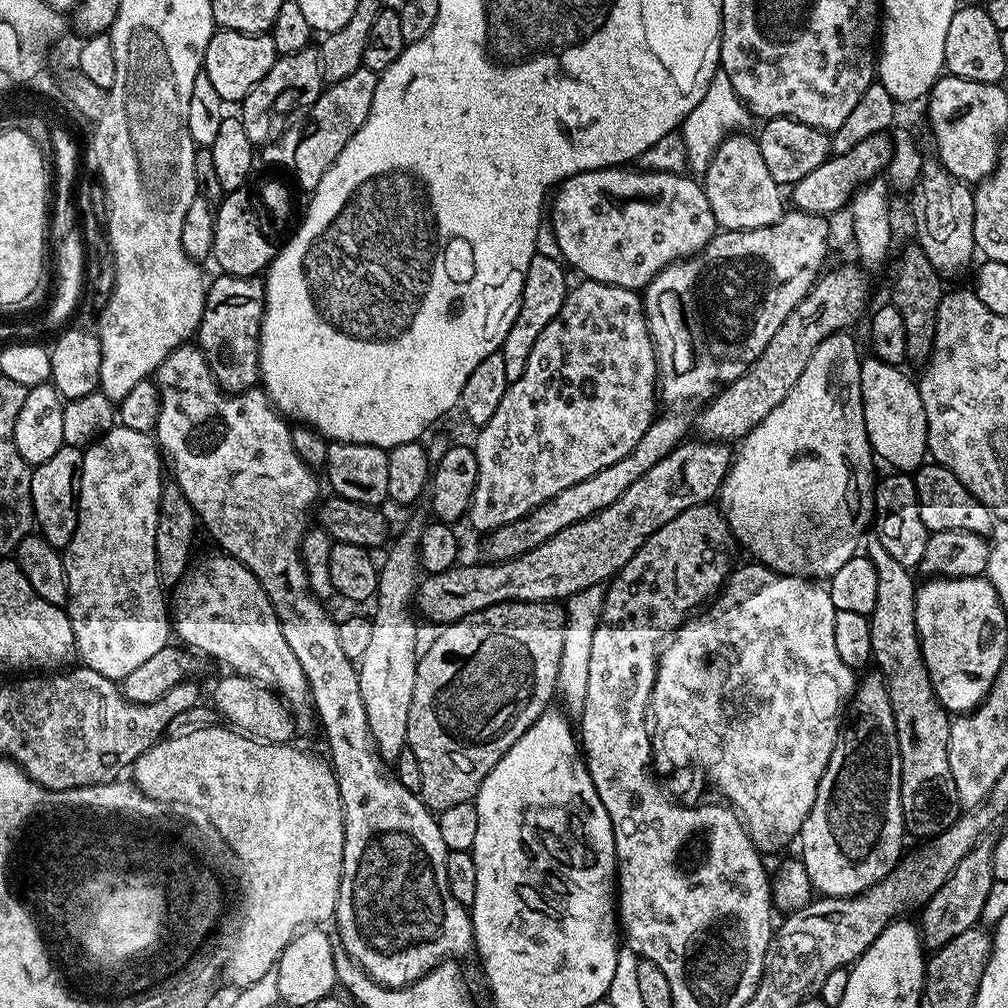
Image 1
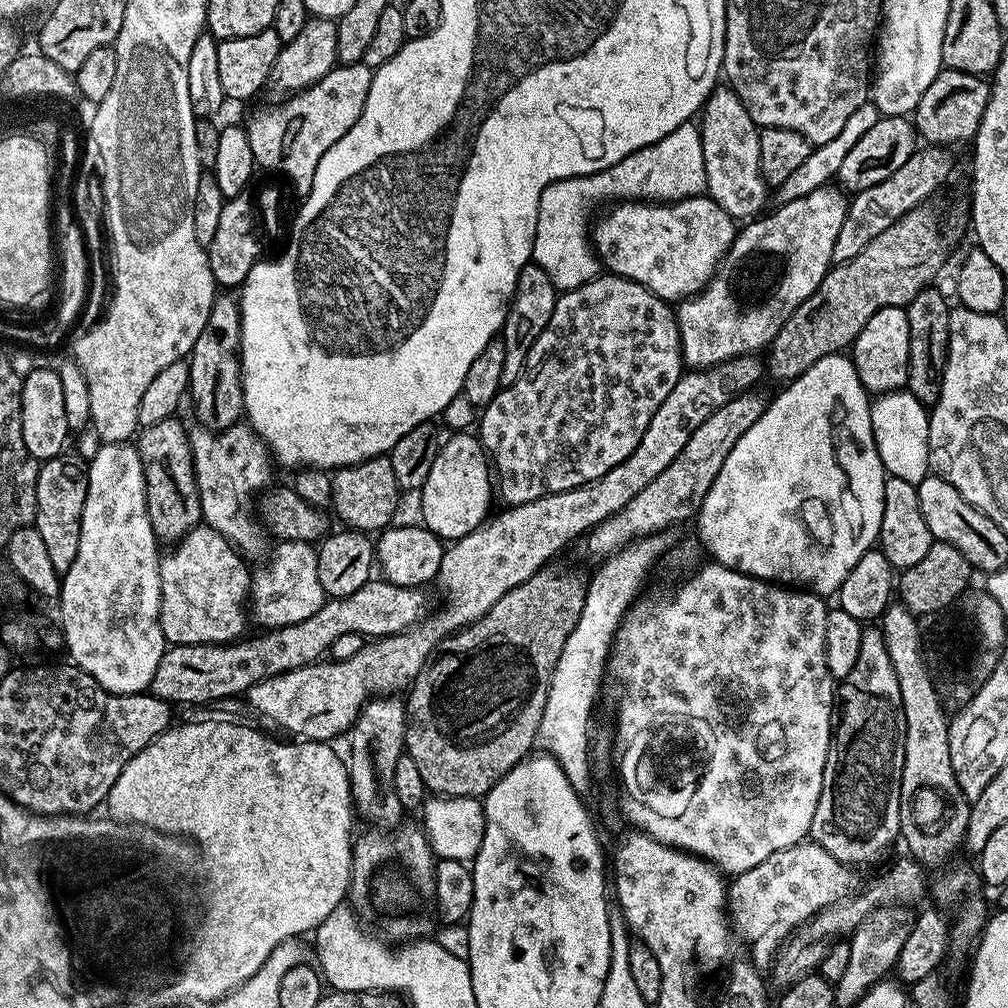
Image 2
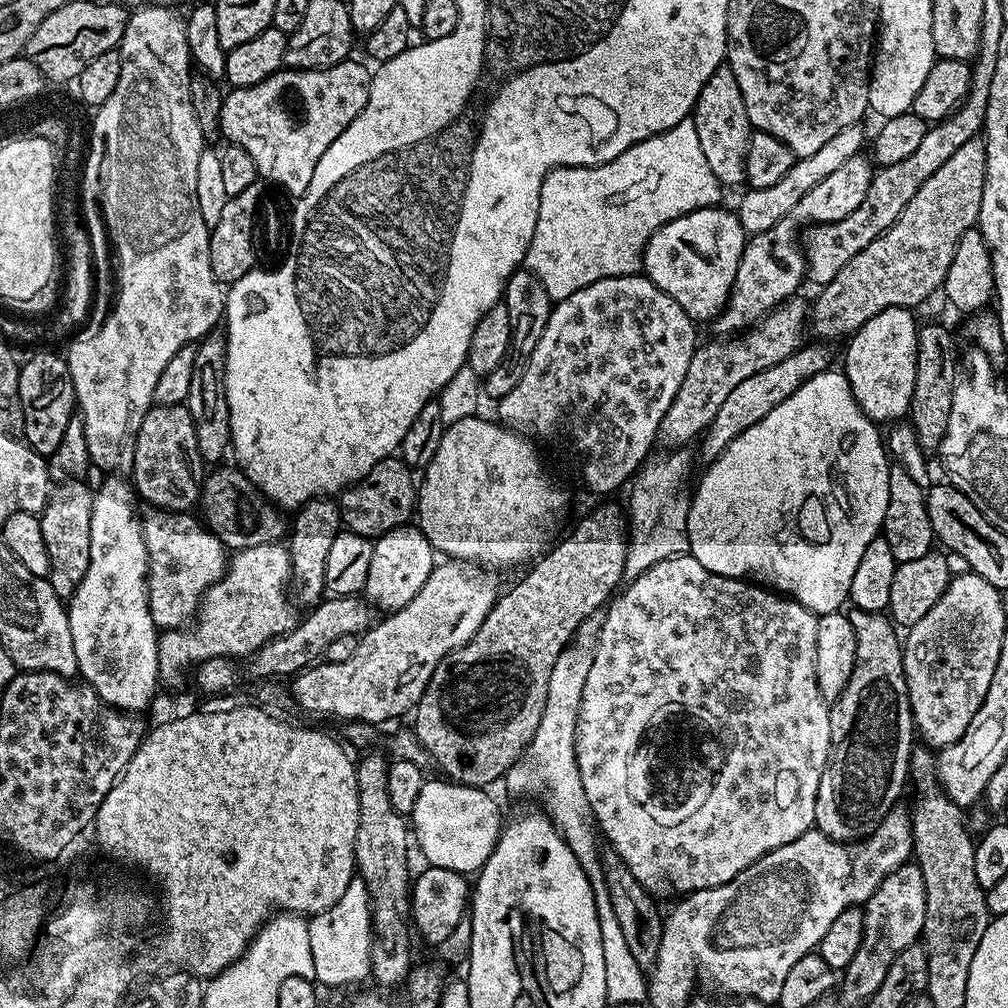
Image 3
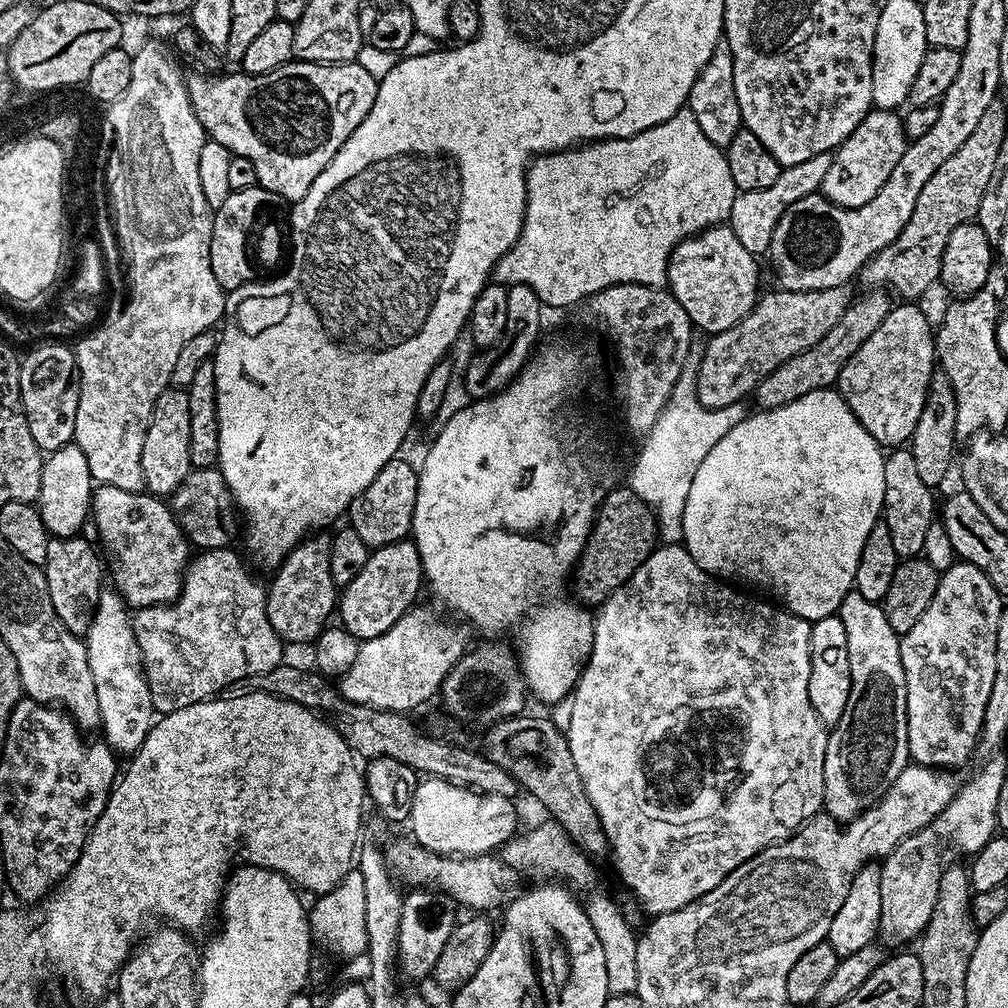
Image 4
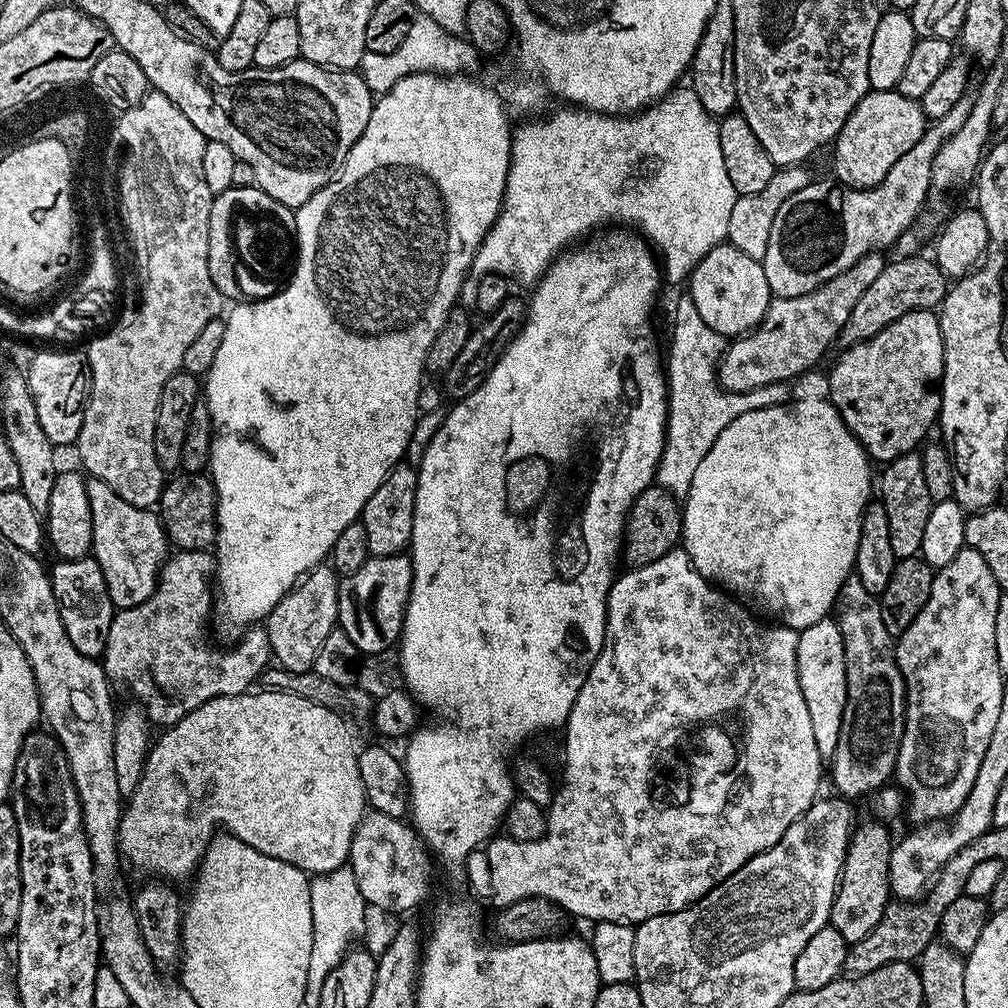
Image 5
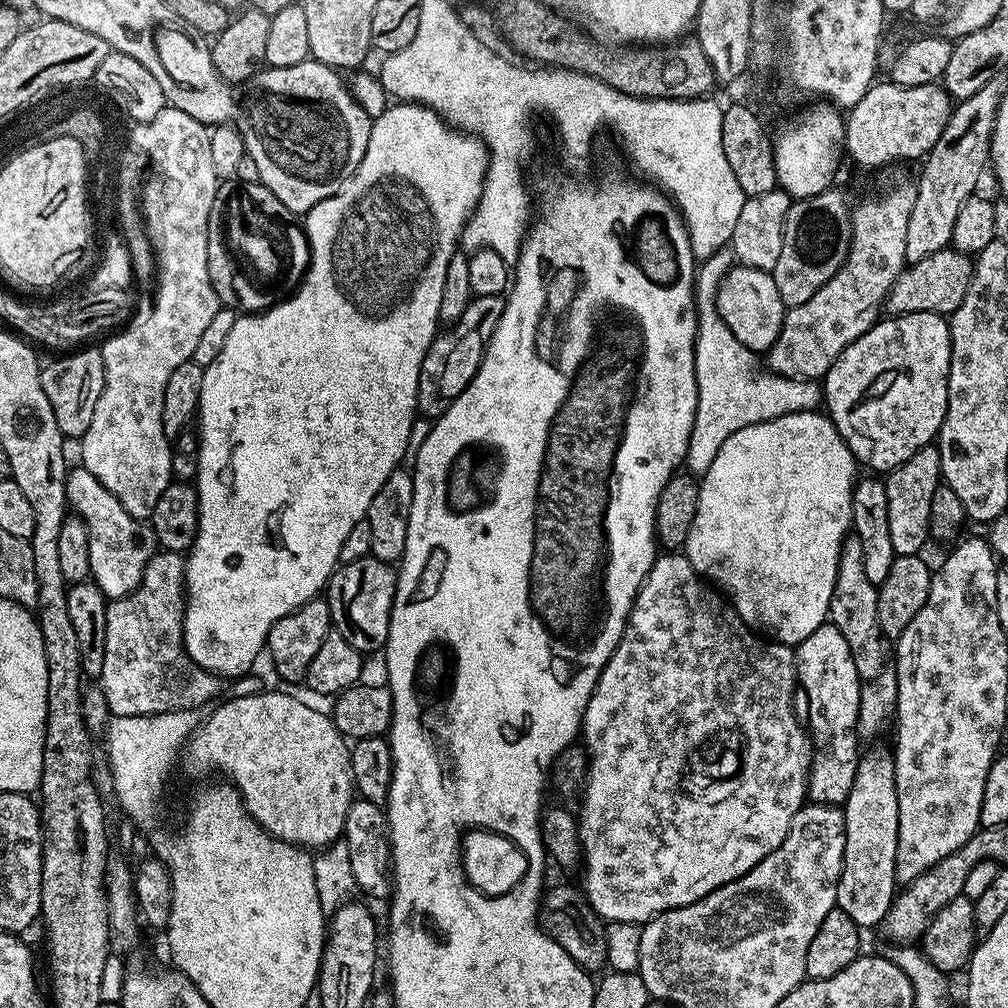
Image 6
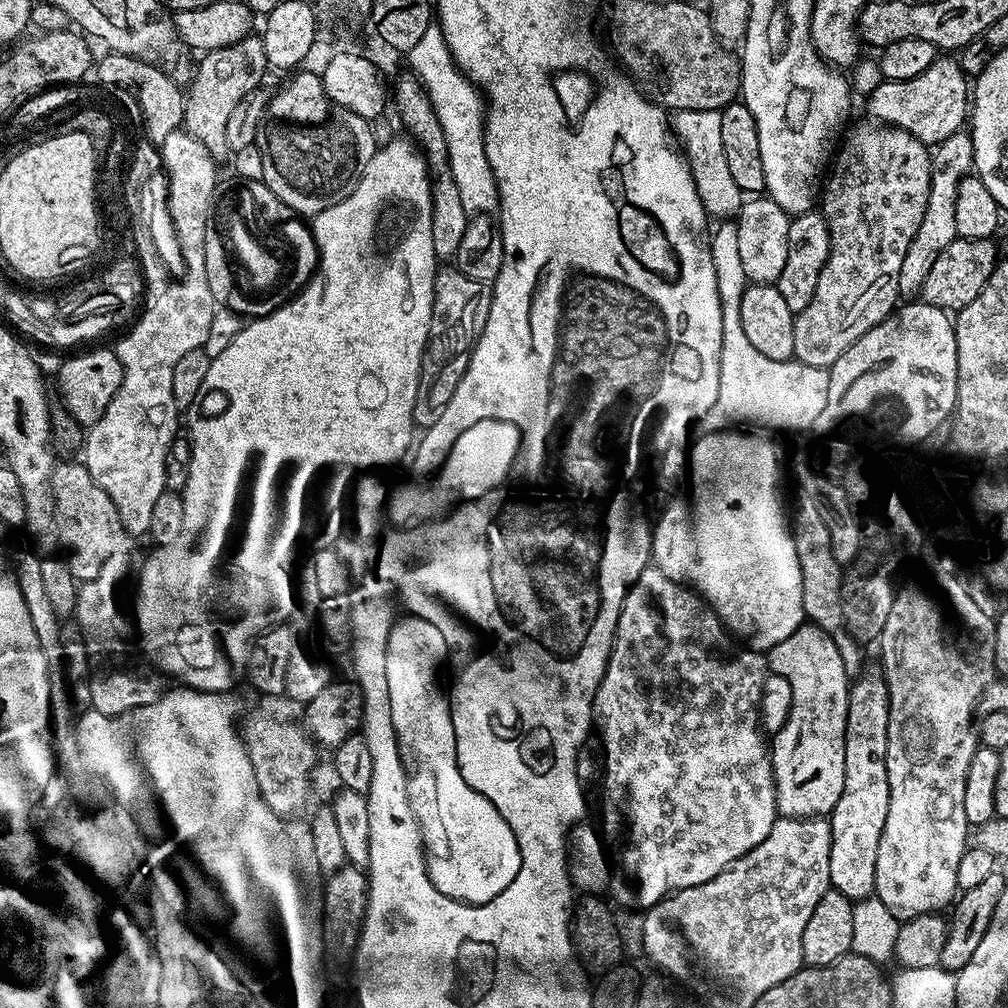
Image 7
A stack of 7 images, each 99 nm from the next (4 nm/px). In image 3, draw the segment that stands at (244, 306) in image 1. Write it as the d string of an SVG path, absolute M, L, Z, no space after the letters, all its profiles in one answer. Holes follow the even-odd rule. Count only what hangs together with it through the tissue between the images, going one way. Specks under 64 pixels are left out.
M213 330L196 344L194 354L194 378L190 378L190 394L187 406L190 418L194 418L194 438L198 438L198 450L201 461L208 466L216 466L225 455L229 455L232 446L230 434L230 410L224 393L224 371L226 370L226 346L228 341L225 333Z

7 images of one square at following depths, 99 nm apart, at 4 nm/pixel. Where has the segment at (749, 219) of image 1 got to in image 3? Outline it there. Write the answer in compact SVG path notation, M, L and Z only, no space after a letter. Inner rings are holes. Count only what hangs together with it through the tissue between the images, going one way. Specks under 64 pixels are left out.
M718 67L710 78L706 78L706 86L702 86L698 94L690 119L698 130L698 143L702 145L702 154L706 154L710 170L714 170L714 178L718 178L725 189L735 184L743 185L746 150L754 129L746 114L746 102L742 102L742 90L738 90L738 78L734 78L732 68Z

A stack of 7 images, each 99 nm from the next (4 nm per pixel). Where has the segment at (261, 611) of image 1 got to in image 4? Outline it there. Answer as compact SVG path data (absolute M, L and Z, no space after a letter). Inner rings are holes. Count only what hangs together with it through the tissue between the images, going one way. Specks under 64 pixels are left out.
M102 484L92 493L90 520L96 523L99 543L104 543L112 555L110 576L116 579L115 591L129 609L168 604L178 598L190 559L190 545L171 507L161 497Z

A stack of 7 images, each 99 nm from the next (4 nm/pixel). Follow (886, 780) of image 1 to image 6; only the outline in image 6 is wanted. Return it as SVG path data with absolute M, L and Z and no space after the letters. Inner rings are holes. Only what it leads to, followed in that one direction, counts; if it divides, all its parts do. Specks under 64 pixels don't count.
M854 534L845 536L840 546L838 574L828 614L830 623L840 631L842 638L846 638L846 646L850 646L850 658L854 658L854 670L858 670L860 697L856 735L864 742L872 740L882 735L887 728L889 731L896 714L896 657L893 641L884 635L878 622L878 588L870 582L870 578L866 578L862 563L862 542Z

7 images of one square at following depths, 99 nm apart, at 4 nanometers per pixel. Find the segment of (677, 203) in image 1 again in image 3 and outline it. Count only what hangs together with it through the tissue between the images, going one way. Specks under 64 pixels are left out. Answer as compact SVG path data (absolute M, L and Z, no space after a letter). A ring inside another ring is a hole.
M724 206L699 208L690 214L682 214L682 218L666 222L666 226L662 226L652 235L644 248L642 272L654 282L654 286L658 286L658 290L670 294L670 298L674 298L674 302L678 302L678 306L686 310L692 321L712 322L728 305L728 296L732 292L734 278L738 274L738 262L742 262L745 243L746 233L735 211L727 212Z

